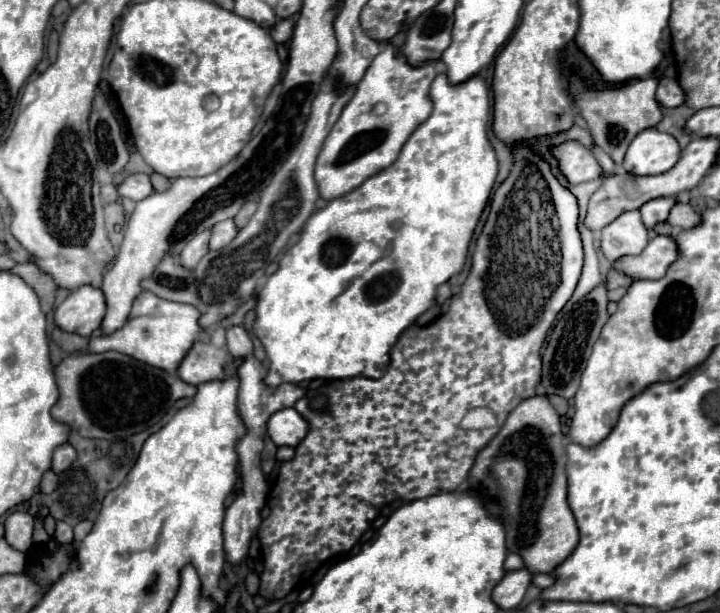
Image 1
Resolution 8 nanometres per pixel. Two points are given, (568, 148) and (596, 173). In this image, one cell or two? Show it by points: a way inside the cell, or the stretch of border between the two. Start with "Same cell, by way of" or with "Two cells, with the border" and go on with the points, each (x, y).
Same cell, by way of (583, 163)

